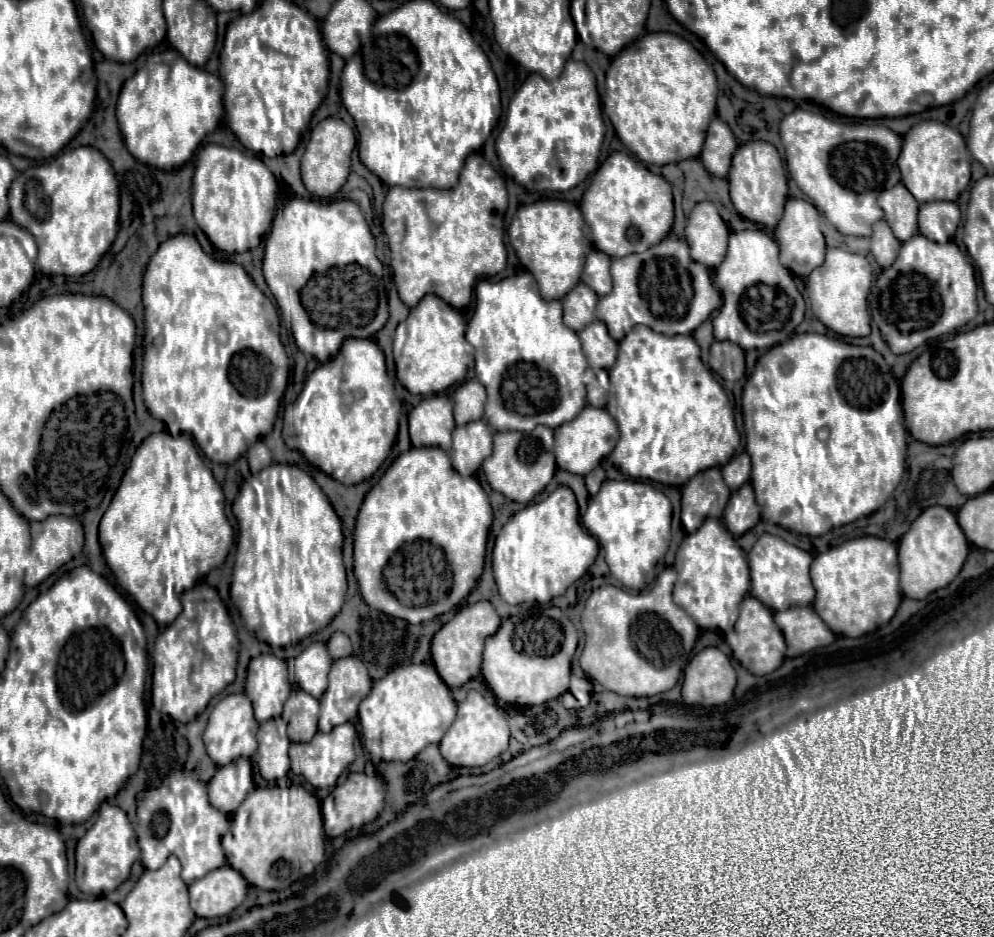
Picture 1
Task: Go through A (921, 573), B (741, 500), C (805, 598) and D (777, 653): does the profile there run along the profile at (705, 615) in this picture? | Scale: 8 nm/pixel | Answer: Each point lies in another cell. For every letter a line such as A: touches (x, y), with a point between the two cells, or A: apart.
A: apart
B: touches (728, 529)
C: touches (749, 572)
D: touches (738, 613)

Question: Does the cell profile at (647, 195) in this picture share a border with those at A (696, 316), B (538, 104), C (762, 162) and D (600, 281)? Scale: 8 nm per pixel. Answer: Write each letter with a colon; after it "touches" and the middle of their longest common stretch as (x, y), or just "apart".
A: touches (632, 253)
B: touches (593, 172)
C: apart
D: touches (605, 253)

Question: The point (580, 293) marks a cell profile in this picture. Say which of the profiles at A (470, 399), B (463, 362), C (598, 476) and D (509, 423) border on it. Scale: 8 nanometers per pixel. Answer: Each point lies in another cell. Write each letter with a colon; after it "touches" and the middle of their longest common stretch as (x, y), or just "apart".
A: apart
B: apart
C: apart
D: touches (563, 320)

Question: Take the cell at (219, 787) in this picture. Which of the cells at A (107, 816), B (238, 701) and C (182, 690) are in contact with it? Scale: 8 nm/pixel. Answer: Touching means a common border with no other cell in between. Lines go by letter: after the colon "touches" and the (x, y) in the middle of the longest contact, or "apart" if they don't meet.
A: apart
B: touches (235, 760)
C: apart

